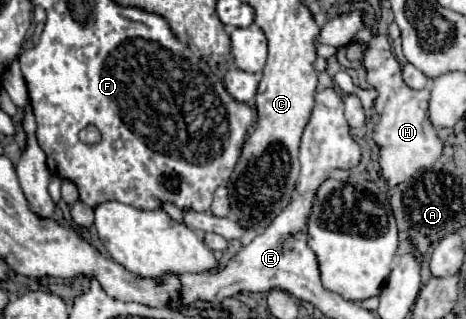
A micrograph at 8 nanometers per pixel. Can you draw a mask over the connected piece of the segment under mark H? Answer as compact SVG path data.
M376 35L368 43L348 43L346 57L350 61L360 61L366 71L366 83L376 89L378 97L374 101L374 111L378 115L378 123L374 127L374 141L380 147L380 167L382 175L390 185L398 185L410 177L418 169L426 169L434 165L434 161L442 155L444 141L438 137L438 129L430 123L428 117L428 89L410 89L402 79L402 67L392 53L390 41L386 35Z

